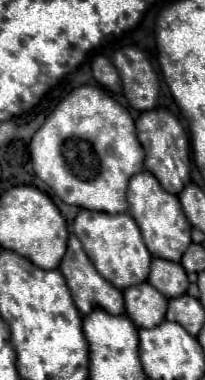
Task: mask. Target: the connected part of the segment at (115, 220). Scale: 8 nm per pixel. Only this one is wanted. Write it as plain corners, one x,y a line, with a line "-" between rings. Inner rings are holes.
80,210
74,220
74,234
82,242
86,254
94,262
96,270
116,288
124,290
128,284
140,284
140,280
148,278
152,254
148,252
140,228
132,220
130,214
106,214
96,210

